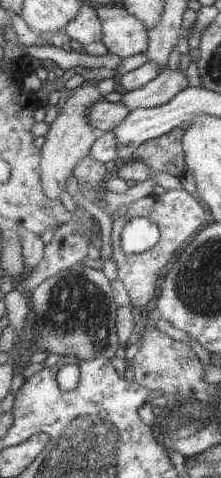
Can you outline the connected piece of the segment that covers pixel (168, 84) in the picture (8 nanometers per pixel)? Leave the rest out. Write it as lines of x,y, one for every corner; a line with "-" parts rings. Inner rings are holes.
165,68
155,79
133,91
122,92
120,102
127,109
150,108
167,103
178,91
188,88
186,74
183,71

